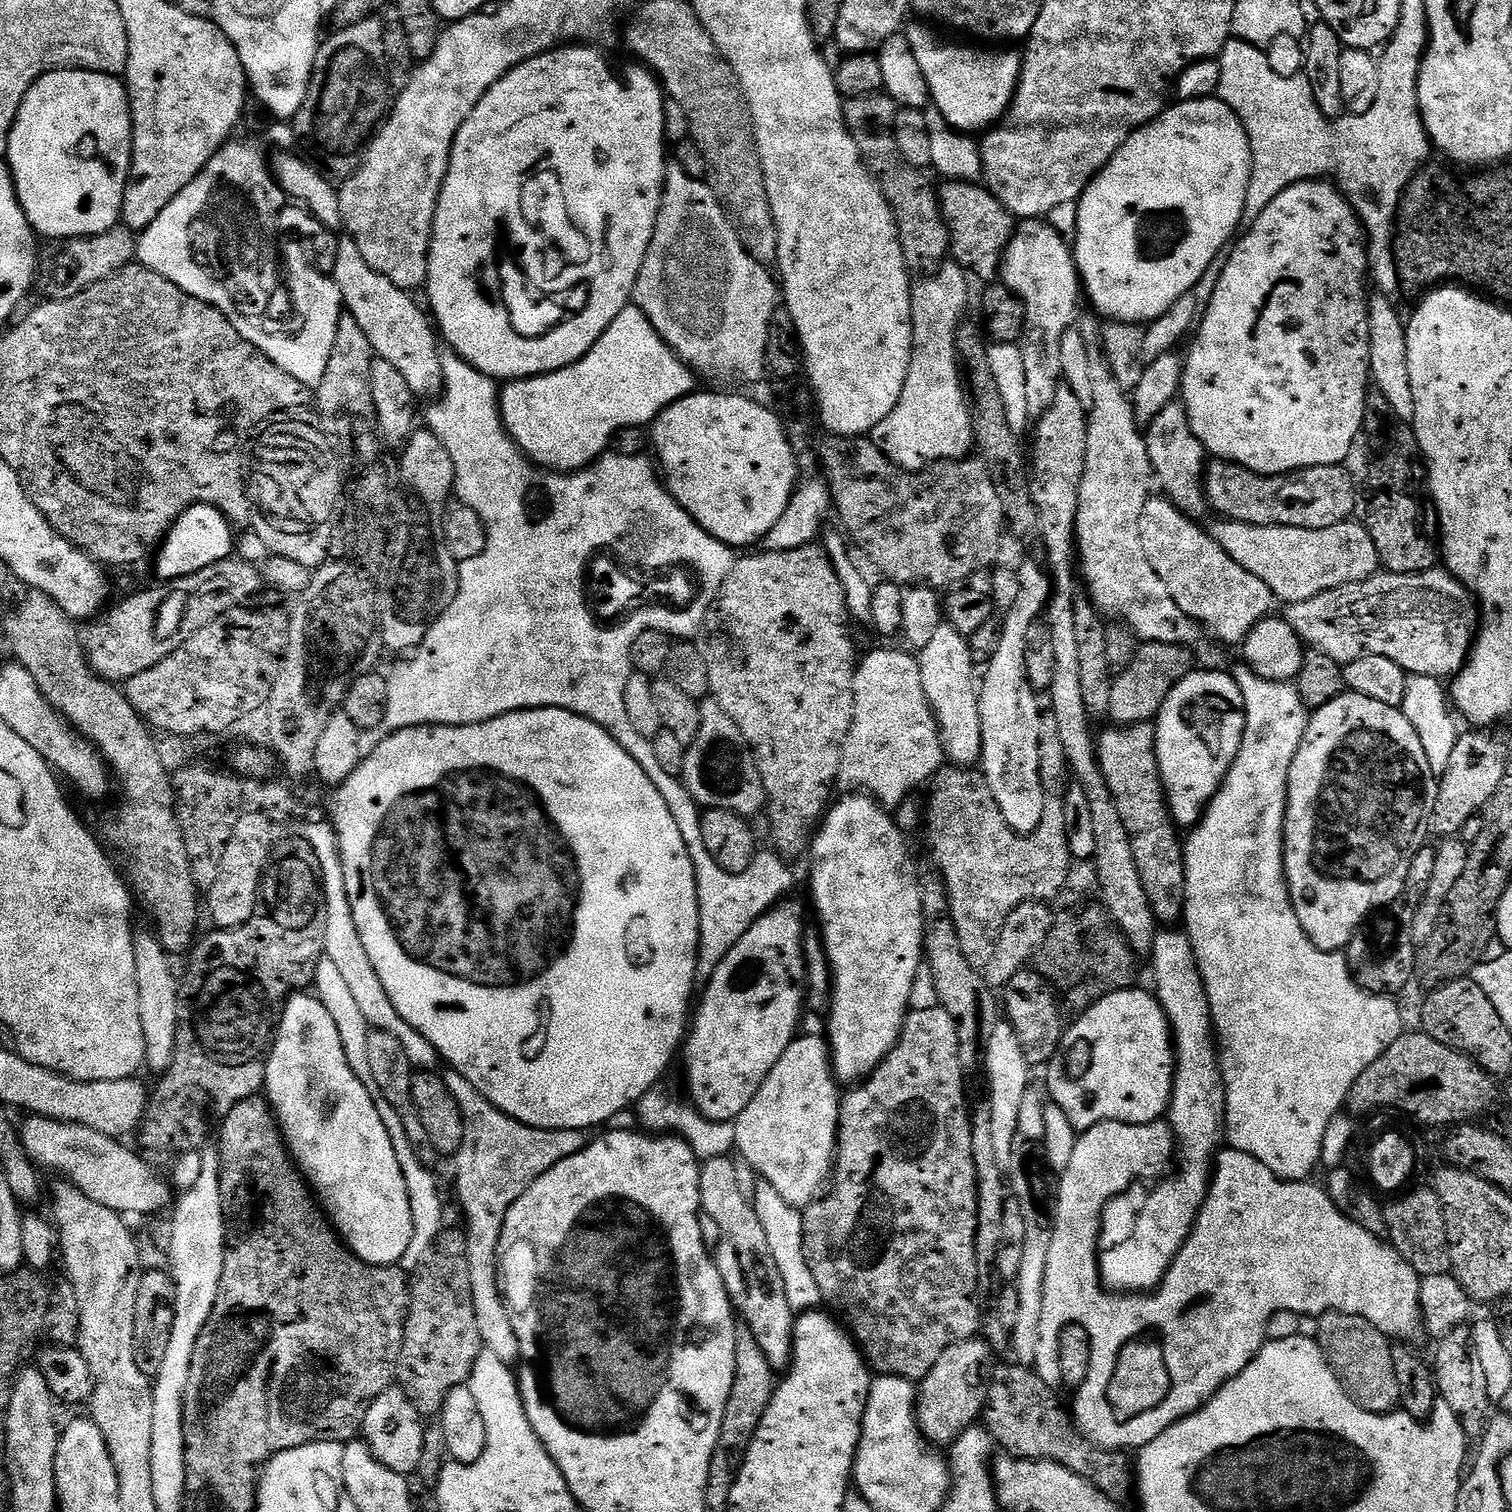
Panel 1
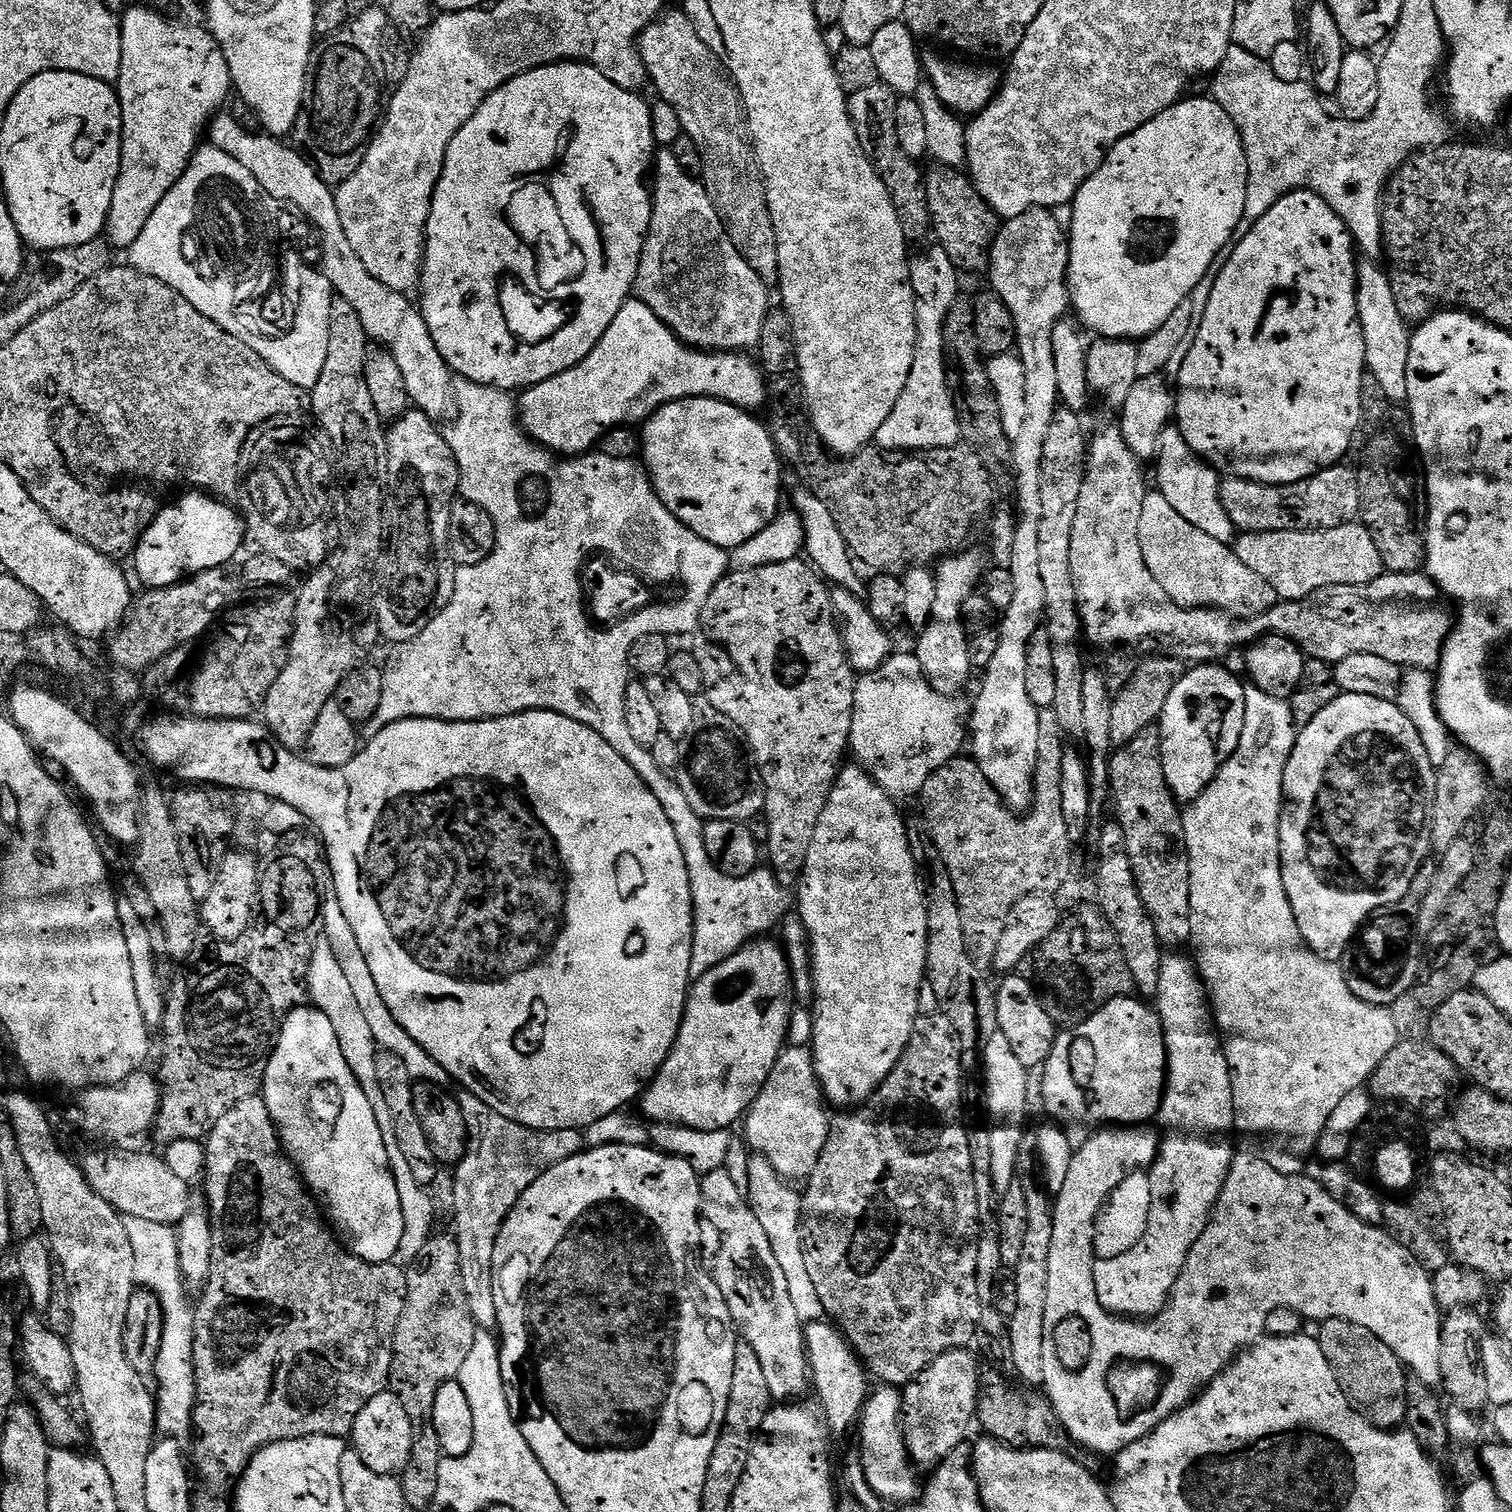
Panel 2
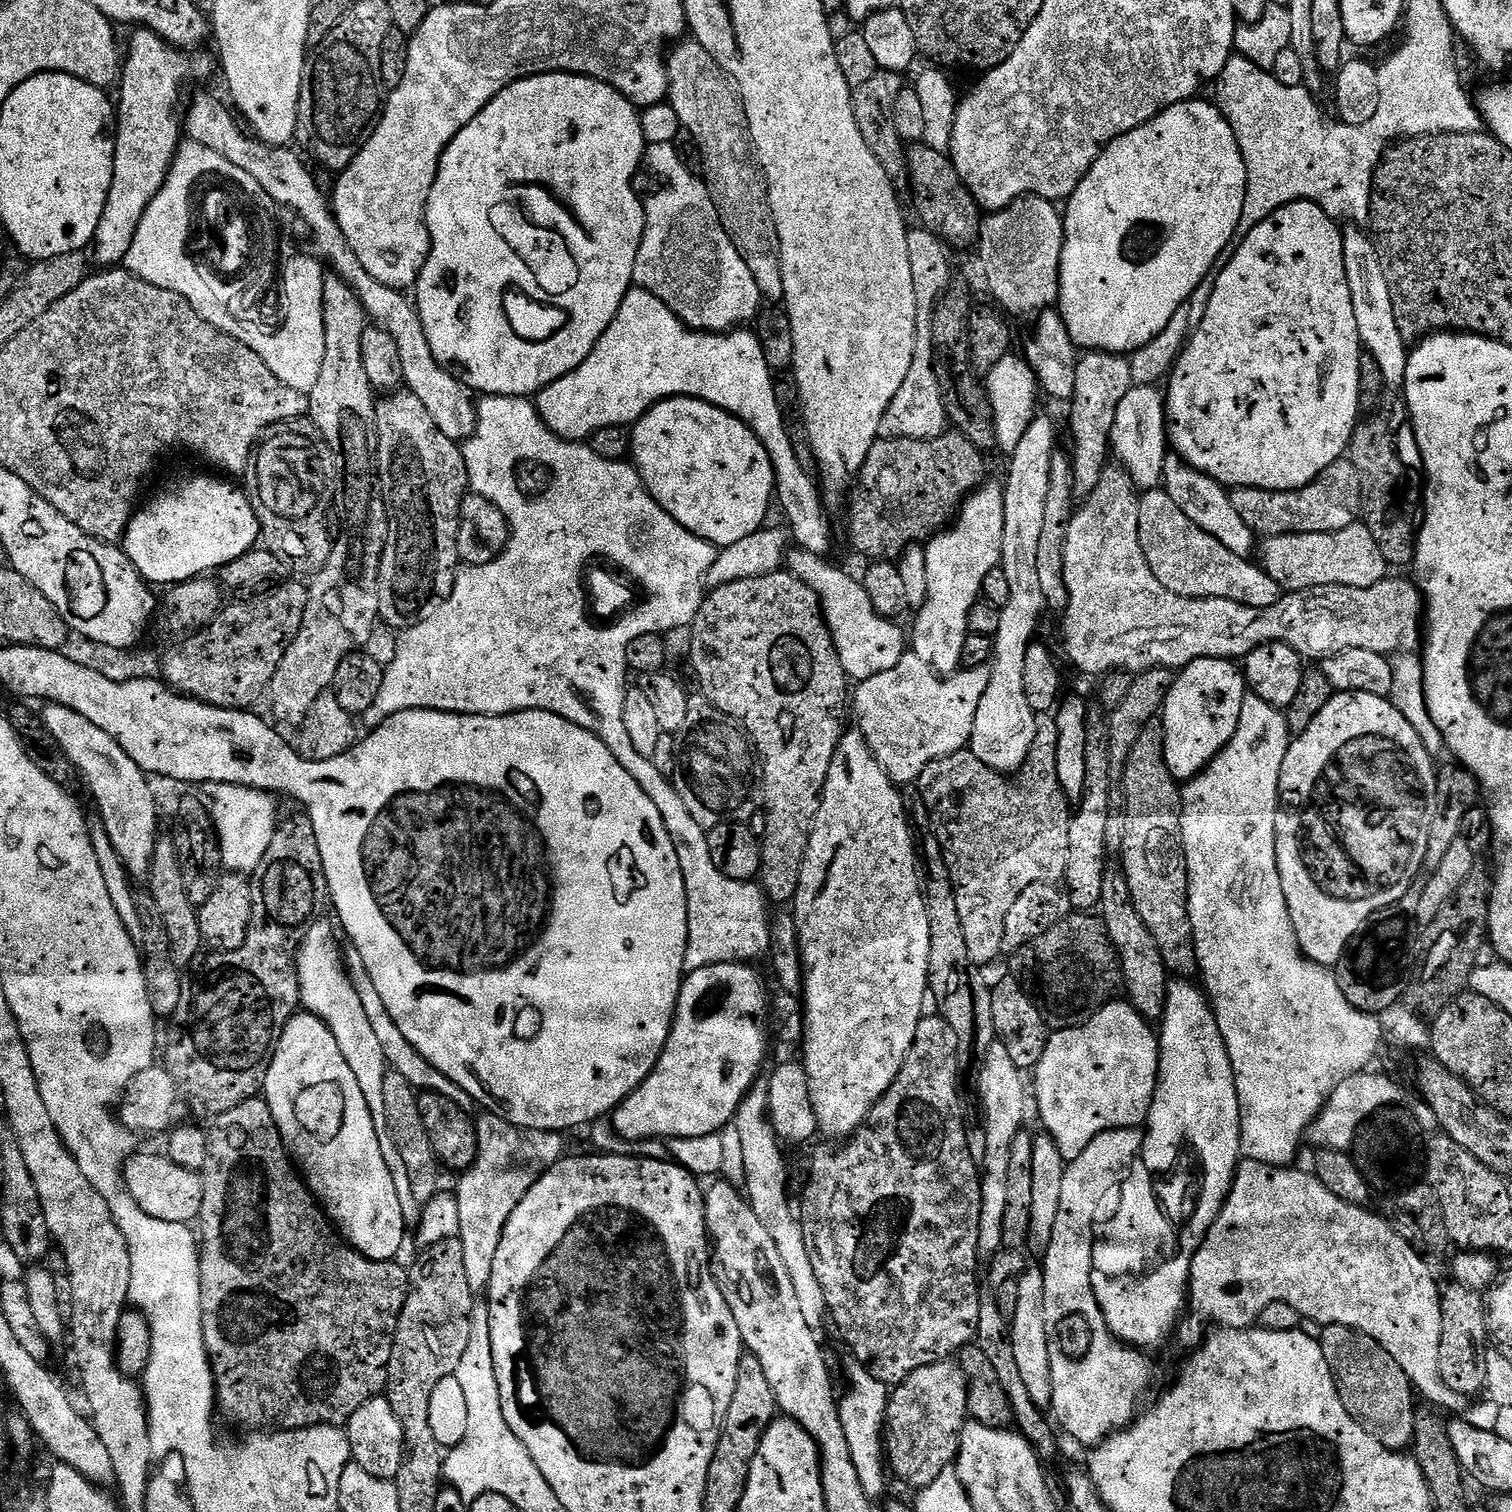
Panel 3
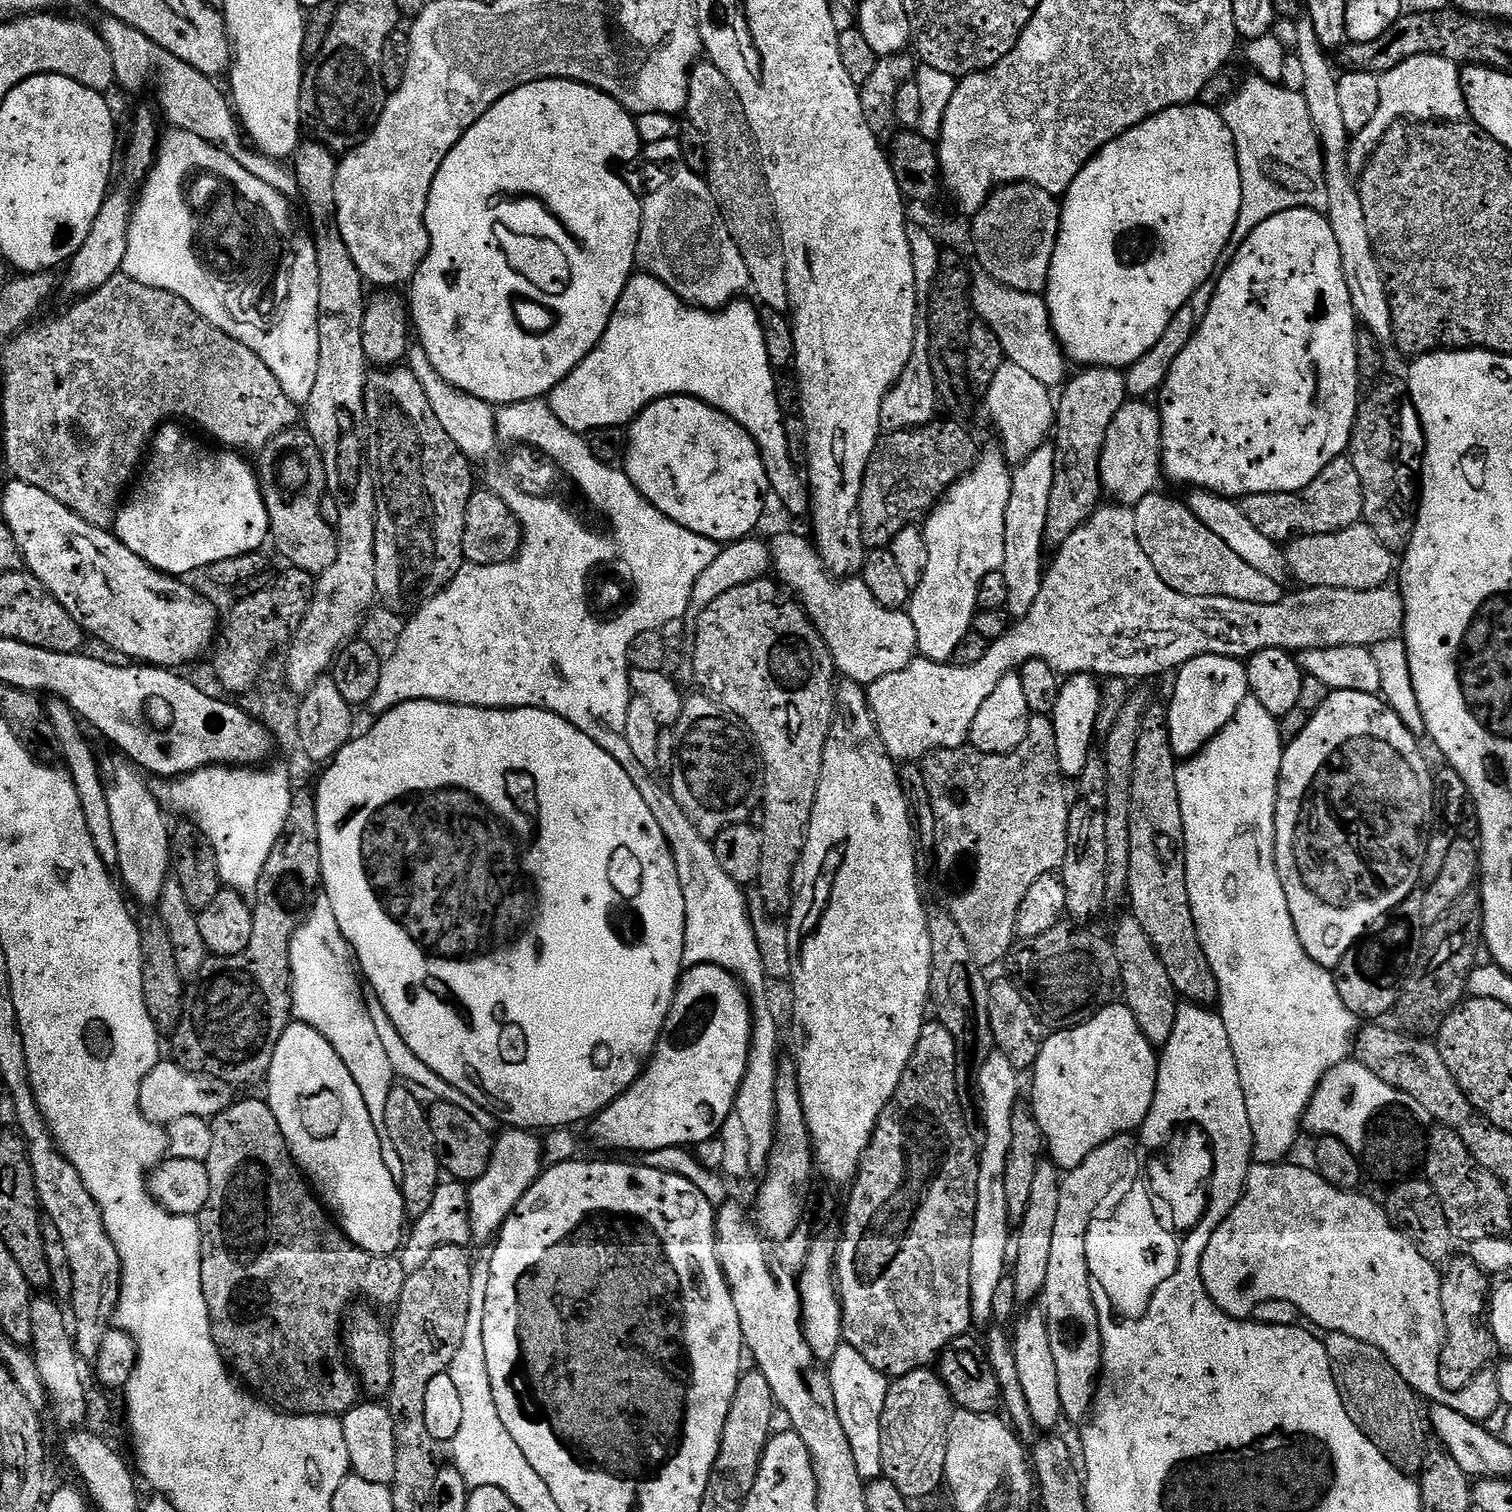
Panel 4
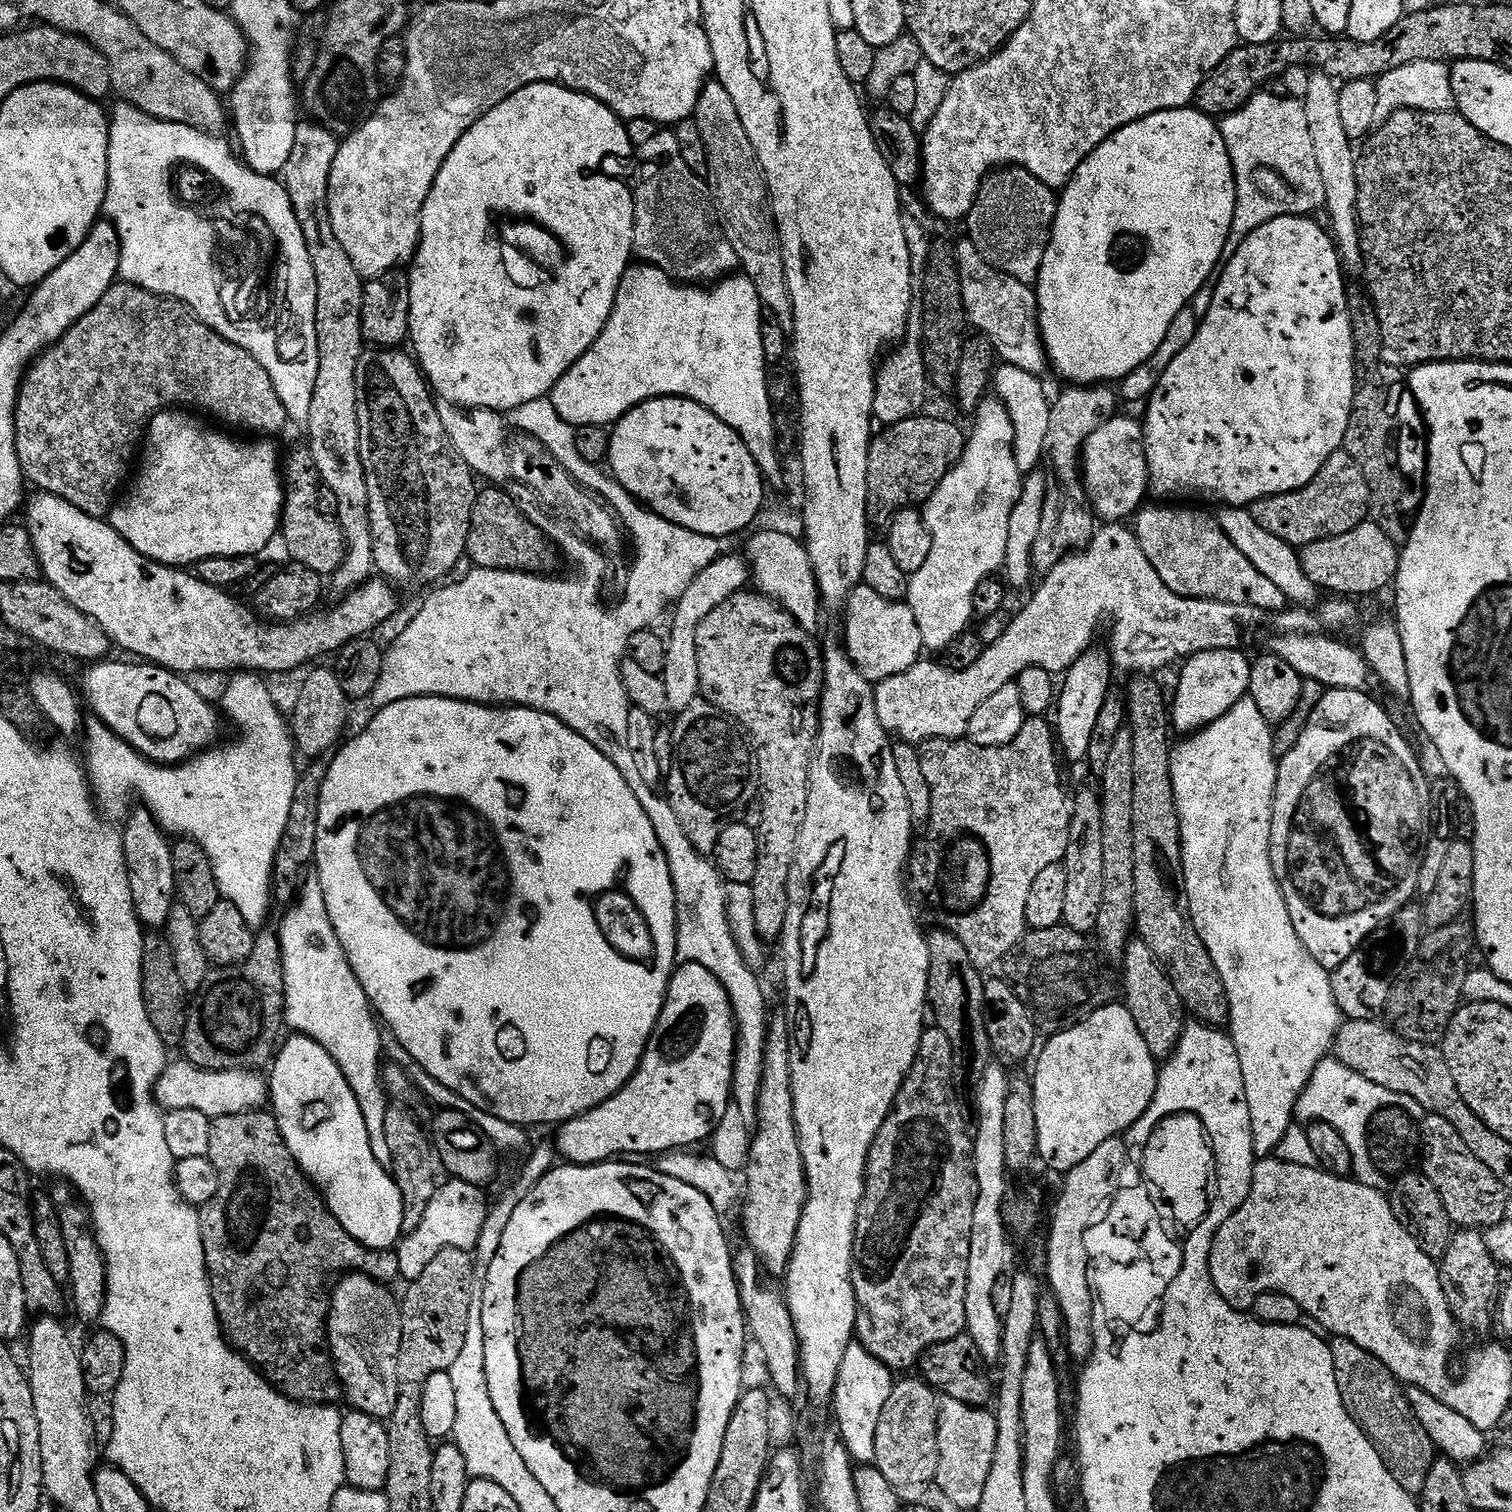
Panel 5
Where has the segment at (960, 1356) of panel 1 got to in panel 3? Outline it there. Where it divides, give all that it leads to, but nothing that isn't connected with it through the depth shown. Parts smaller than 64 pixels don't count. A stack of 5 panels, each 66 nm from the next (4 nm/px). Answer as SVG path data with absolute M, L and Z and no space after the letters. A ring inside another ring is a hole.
M952 1360L940 1361L930 1366L922 1366L919 1370L914 1370L912 1374L902 1383L895 1385L889 1393L888 1406L885 1411L886 1417L886 1452L888 1455L888 1464L892 1473L898 1476L899 1480L912 1487L912 1490L920 1491L926 1486L934 1484L935 1479L942 1474L943 1470L950 1468L954 1463L960 1450L961 1430L964 1429L968 1415L968 1380L965 1378L964 1370L959 1363Z

